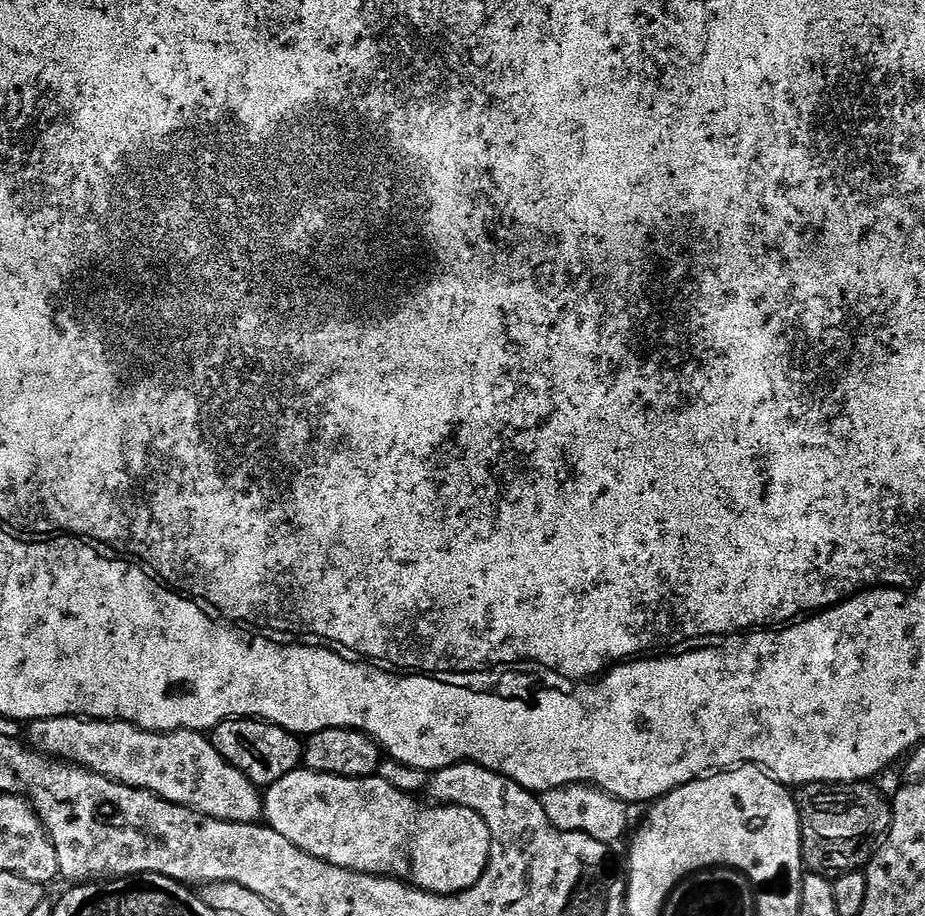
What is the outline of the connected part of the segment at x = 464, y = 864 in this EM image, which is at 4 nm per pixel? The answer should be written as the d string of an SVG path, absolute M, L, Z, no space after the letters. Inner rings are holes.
M299 767L290 774L286 774L286 778L282 778L278 782L267 785L264 797L264 814L263 819L266 821L267 827L274 829L278 834L282 834L282 838L290 838L290 842L294 842L294 846L298 846L303 852L309 852L314 858L330 862L334 866L342 866L350 868L355 872L375 872L377 874L391 874L393 877L400 878L407 870L410 875L411 883L417 888L425 888L428 892L437 892L439 896L455 896L457 892L465 892L470 886L474 886L474 882L478 882L478 878L482 878L482 874L488 865L488 855L490 854L490 830L486 826L486 822L478 813L469 808L463 808L457 804L436 804L425 802L423 799L415 800L408 792L403 792L396 784L391 784L388 780L383 780L383 775L374 776L335 776L334 774L322 774L321 772L312 772L309 768Z

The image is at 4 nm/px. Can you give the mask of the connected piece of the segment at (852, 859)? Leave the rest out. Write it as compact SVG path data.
M872 782L855 784L806 784L795 797L796 808L800 812L800 833L804 863L813 872L839 874L863 869L872 859L878 847L878 838L883 837L892 826L892 805L875 788Z

